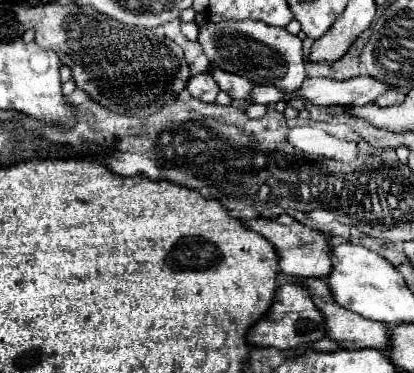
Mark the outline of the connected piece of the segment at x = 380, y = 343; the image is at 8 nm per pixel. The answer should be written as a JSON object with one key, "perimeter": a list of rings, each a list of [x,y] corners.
{"perimeter":[[[305,279],[303,283],[311,289],[313,299],[315,299],[315,305],[325,315],[325,321],[327,321],[327,337],[335,339],[339,345],[343,345],[343,349],[365,349],[365,347],[385,349],[385,351],[389,349],[391,329],[387,325],[377,323],[377,321],[363,319],[361,315],[357,315],[357,313],[353,313],[349,309],[343,309],[343,305],[339,305],[337,301],[333,301],[331,291],[329,291],[329,285],[327,285],[327,279]]]}

